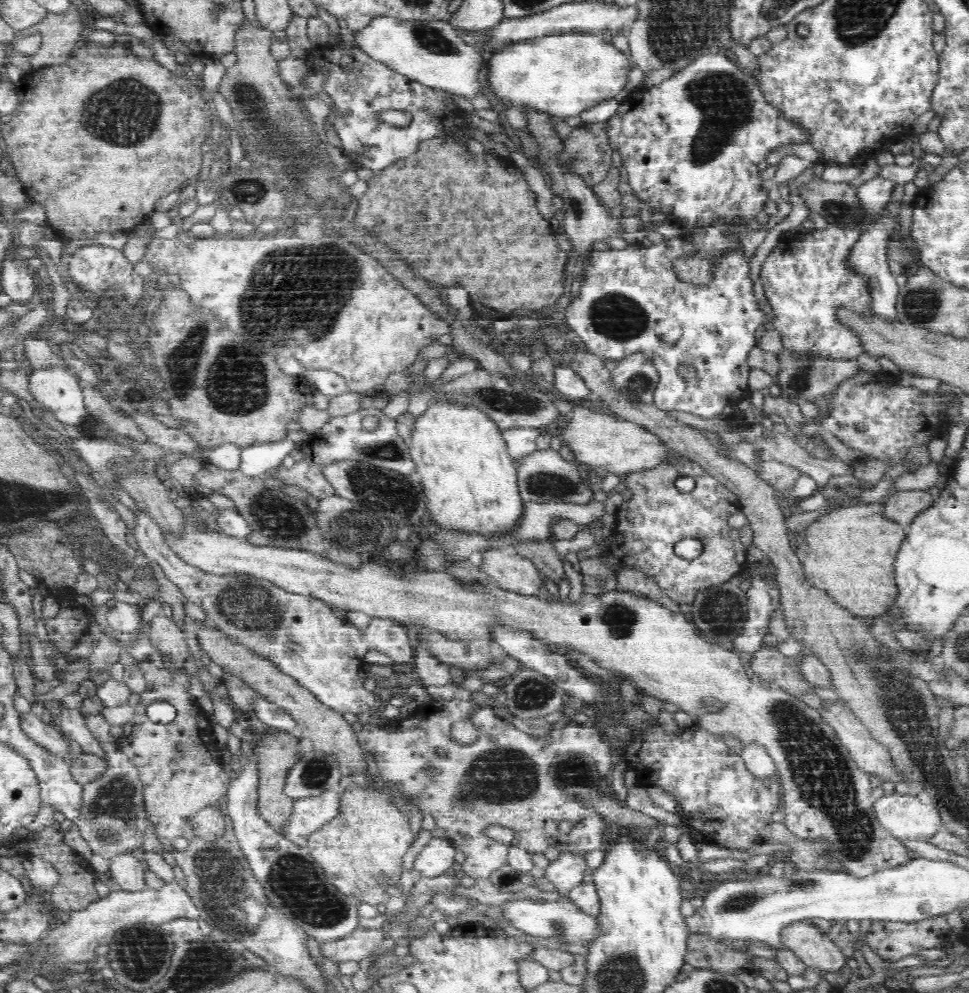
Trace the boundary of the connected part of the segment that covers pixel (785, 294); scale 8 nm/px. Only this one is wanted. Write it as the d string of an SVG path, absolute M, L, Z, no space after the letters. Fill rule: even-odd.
M880 176L873 177L858 188L858 203L862 203L858 224L828 224L826 230L814 230L810 236L800 240L798 246L790 246L788 235L782 235L774 252L766 258L760 280L768 304L772 306L772 314L778 320L774 322L774 330L780 334L784 348L795 356L854 360L864 354L858 332L838 320L838 308L843 307L855 314L873 312L868 277L850 267L850 250L857 244L866 220L878 216L890 202L895 185Z

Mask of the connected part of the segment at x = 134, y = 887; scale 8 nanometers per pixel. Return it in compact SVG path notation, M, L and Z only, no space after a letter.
M124 852L120 856L110 860L110 871L112 878L120 890L140 891L146 888L145 875L147 865L143 862L138 852Z

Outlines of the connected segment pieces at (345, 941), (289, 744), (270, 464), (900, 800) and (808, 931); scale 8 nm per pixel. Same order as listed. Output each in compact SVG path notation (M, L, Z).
M358 928L352 934L348 934L340 940L321 944L319 946L322 957L328 958L336 963L346 960L360 961L368 958L382 945L387 931L384 928L379 930L368 930Z
M276 734L276 736L262 736L258 746L254 748L253 756L257 760L258 785L258 813L266 820L268 825L272 825L276 832L282 834L281 830L287 823L293 809L293 798L285 795L284 786L286 778L289 776L290 768L298 763L302 752L298 750L298 738L286 734Z
M291 440L259 442L244 447L241 451L239 469L245 476L261 476L270 469L277 469L282 460L299 446Z
M883 795L875 801L873 809L882 827L902 840L928 841L941 823L936 803L924 804L917 796Z
M798 921L781 933L782 946L794 952L808 967L838 972L845 965L844 954L812 921Z

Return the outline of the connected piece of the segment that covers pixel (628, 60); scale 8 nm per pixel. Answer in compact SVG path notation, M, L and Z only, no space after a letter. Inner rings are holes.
M565 32L490 51L486 66L489 66L488 83L496 100L508 101L511 106L526 105L563 119L579 115L604 100L614 98L626 86L626 75L634 66L634 60L632 56L617 50L614 44L606 42L600 34Z

